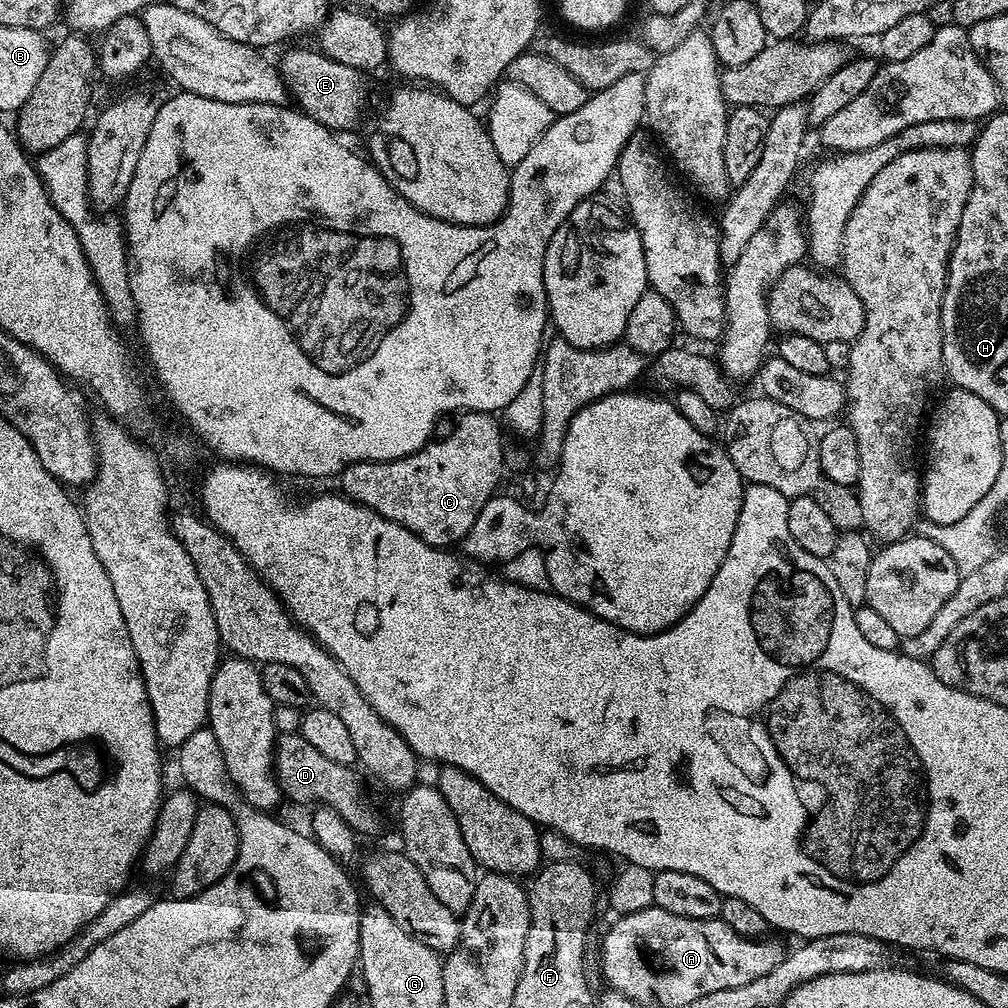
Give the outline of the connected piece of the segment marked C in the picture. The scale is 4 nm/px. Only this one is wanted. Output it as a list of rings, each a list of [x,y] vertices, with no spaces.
[[[467,410],[453,415],[447,421],[449,424],[445,423],[439,429],[438,435],[414,454],[397,460],[363,460],[348,465],[339,473],[339,491],[349,500],[382,514],[382,518],[398,522],[398,526],[420,536],[422,542],[426,542],[430,547],[451,549],[466,538],[478,518],[479,511],[492,496],[497,495],[499,488],[496,487],[499,486],[500,475],[504,472],[504,440],[500,437],[501,421],[496,419],[495,415],[487,412]]]

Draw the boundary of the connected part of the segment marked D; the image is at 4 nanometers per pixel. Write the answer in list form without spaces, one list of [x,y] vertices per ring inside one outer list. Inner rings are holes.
[[[299,731],[277,735],[274,771],[281,793],[287,799],[289,796],[294,803],[308,804],[311,800],[317,800],[317,805],[333,808],[357,834],[379,830],[380,816],[376,813],[371,798],[364,793],[364,784],[360,781],[361,773],[355,767],[330,762],[330,758],[318,754],[318,750],[314,750],[314,746],[310,746],[310,742],[306,742]]]

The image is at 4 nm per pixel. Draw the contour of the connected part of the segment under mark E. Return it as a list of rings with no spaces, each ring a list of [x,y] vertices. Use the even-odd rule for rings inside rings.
[[[315,47],[312,48],[292,48],[278,60],[281,78],[287,84],[287,91],[293,97],[296,95],[294,104],[299,111],[333,132],[344,134],[347,128],[355,126],[364,108],[369,77],[354,66],[346,66]]]

